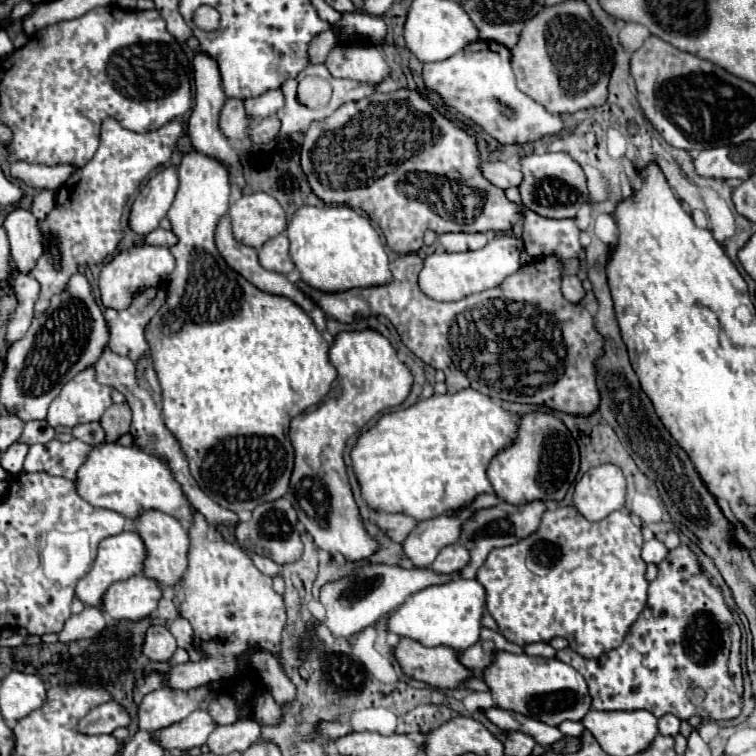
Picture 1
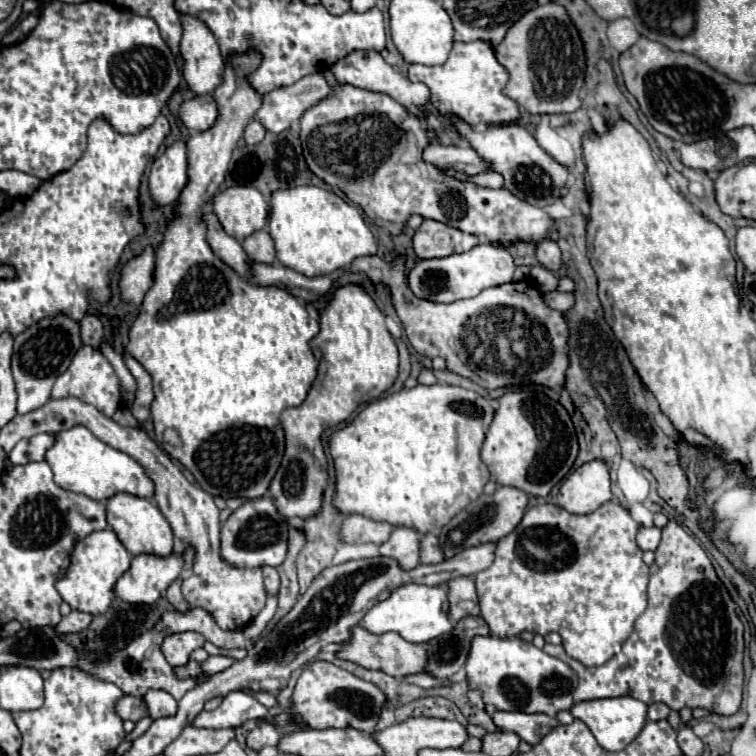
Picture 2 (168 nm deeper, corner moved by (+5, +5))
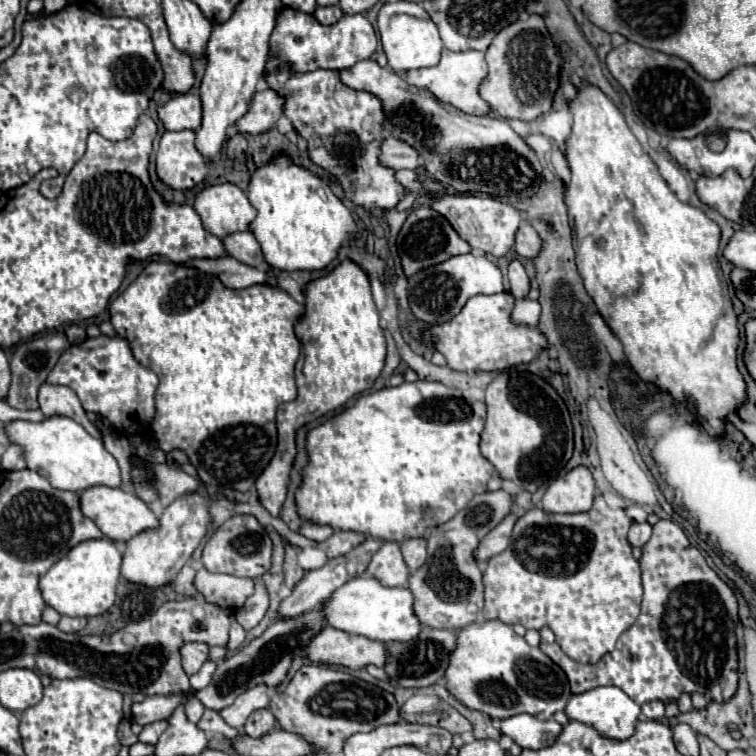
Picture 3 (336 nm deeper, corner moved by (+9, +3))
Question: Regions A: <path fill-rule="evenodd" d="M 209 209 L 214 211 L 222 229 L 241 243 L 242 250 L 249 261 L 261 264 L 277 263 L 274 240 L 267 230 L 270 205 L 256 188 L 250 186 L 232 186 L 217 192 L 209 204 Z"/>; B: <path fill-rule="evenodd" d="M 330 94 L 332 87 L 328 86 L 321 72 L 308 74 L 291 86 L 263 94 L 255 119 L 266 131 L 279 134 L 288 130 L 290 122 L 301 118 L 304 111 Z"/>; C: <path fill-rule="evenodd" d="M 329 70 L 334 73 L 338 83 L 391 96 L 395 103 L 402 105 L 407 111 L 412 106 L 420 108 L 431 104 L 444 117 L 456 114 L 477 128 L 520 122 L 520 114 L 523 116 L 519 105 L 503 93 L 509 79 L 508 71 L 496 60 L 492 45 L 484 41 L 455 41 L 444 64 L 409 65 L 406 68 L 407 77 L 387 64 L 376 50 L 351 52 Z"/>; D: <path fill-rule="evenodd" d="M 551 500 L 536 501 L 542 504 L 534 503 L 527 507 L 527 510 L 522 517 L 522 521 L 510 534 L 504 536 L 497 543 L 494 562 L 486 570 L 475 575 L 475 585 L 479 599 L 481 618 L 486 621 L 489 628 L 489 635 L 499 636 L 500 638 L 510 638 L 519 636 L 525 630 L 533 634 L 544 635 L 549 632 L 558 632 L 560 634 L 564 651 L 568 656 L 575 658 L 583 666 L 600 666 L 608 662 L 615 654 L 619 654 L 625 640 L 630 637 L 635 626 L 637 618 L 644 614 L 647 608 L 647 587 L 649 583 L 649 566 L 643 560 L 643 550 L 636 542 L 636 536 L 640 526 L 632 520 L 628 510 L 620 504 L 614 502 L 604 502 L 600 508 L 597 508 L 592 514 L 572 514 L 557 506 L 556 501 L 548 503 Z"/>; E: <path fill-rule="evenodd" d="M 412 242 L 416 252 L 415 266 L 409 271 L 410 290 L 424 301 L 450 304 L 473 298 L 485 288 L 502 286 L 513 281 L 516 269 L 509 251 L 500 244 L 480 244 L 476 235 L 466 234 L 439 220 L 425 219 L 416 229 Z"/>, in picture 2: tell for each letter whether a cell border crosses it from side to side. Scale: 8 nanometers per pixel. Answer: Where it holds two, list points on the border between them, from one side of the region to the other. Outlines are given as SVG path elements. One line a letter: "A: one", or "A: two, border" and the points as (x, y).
A: two, border (266, 229), (258, 229), (250, 233), (241, 243)
B: one
C: two, border (406, 77), (411, 81), (421, 81), (428, 88), (431, 104)
D: one
E: two, border (476, 245), (466, 251), (450, 253), (443, 257), (416, 259)

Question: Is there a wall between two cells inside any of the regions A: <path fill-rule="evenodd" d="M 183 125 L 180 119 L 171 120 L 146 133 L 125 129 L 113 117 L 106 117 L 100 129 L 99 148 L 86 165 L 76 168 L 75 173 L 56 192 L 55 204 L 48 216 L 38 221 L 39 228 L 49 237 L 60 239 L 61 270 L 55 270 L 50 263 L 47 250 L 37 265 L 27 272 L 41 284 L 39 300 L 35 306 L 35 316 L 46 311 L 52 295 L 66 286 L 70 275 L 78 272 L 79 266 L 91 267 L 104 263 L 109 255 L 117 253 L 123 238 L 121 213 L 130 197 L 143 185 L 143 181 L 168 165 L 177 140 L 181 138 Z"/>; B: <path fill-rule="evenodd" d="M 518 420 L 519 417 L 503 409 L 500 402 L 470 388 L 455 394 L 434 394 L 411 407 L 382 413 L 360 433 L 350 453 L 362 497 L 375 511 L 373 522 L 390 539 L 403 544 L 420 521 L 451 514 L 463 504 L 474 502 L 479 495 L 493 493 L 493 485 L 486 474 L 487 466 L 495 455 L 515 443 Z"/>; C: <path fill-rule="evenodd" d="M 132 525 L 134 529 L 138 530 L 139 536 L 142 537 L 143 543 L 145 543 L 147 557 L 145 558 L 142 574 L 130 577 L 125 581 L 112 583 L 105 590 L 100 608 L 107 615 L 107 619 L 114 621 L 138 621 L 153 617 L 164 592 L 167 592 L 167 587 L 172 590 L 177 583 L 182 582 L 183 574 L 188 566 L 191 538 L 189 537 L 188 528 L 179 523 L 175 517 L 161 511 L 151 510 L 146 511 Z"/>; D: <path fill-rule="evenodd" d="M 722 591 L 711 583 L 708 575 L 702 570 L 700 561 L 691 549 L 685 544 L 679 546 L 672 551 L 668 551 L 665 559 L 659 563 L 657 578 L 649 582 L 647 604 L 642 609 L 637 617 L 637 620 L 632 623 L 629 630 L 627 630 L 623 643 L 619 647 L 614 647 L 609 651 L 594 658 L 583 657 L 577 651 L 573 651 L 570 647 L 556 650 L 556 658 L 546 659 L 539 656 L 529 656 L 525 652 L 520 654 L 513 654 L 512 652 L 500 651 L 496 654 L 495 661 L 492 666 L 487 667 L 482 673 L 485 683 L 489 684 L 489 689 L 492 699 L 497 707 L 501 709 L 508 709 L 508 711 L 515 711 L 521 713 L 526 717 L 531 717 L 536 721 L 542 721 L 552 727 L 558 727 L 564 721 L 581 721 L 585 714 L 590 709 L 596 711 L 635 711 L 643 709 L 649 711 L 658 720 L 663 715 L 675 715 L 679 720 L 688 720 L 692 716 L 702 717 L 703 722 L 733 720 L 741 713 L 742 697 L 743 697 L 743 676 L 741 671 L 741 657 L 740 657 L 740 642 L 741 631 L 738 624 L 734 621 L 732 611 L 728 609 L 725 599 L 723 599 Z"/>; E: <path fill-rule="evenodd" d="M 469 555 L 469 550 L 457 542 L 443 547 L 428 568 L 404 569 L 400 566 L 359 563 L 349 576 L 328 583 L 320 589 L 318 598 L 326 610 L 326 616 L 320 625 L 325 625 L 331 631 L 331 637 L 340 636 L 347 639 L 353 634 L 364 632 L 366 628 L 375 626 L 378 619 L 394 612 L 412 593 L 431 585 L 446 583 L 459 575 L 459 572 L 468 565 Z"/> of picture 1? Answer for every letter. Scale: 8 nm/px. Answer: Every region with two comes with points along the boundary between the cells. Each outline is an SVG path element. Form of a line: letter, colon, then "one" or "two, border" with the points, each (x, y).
A: one
B: two, border (375, 512), (381, 510), (403, 512), (419, 521)
C: two, border (142, 574), (152, 578), (164, 591)
D: two, border (555, 658), (572, 666), (584, 678), (592, 707)
E: two, border (429, 567), (437, 573), (451, 574), (453, 576)

